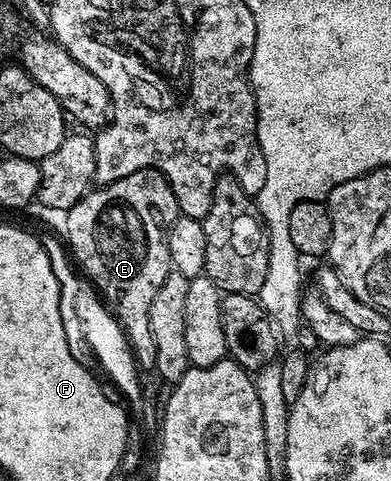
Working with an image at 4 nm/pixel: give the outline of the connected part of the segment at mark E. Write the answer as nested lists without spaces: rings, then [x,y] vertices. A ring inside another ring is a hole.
[[[152,168],[135,172],[110,186],[90,189],[64,215],[68,249],[121,326],[142,371],[155,367],[155,340],[151,340],[147,315],[155,292],[159,292],[171,269],[165,235],[178,216],[173,189]]]

